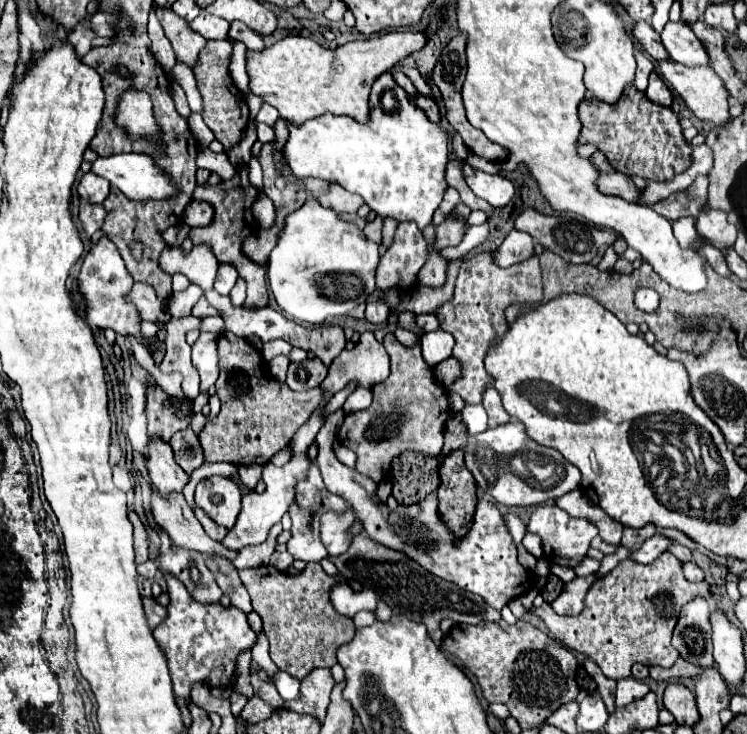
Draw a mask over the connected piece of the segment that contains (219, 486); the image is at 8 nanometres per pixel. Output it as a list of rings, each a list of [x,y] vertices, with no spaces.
[[[209,477],[199,481],[195,491],[197,505],[217,523],[231,529],[241,511],[241,489],[229,477]]]

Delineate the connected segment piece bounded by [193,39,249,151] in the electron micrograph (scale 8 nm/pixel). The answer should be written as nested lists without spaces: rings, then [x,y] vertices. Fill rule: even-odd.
[[[207,41],[207,45],[201,49],[197,65],[193,67],[199,93],[203,97],[203,119],[207,127],[215,133],[215,137],[223,143],[225,151],[235,147],[241,141],[241,135],[249,121],[249,107],[247,101],[243,101],[241,91],[235,87],[231,75],[229,75],[229,55],[231,55],[231,43],[229,41]]]

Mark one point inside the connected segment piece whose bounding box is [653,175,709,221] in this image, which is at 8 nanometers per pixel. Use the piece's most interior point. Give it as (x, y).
(688, 202)

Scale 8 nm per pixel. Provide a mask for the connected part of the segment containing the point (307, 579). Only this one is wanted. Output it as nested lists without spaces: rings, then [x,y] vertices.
[[[309,563],[299,575],[283,573],[271,565],[239,571],[243,585],[247,587],[255,613],[263,619],[263,631],[269,639],[269,655],[281,671],[303,679],[317,667],[333,667],[337,663],[335,651],[341,643],[347,643],[355,635],[355,625],[349,617],[339,615],[331,601],[329,589],[333,577],[329,577],[319,563]]]

